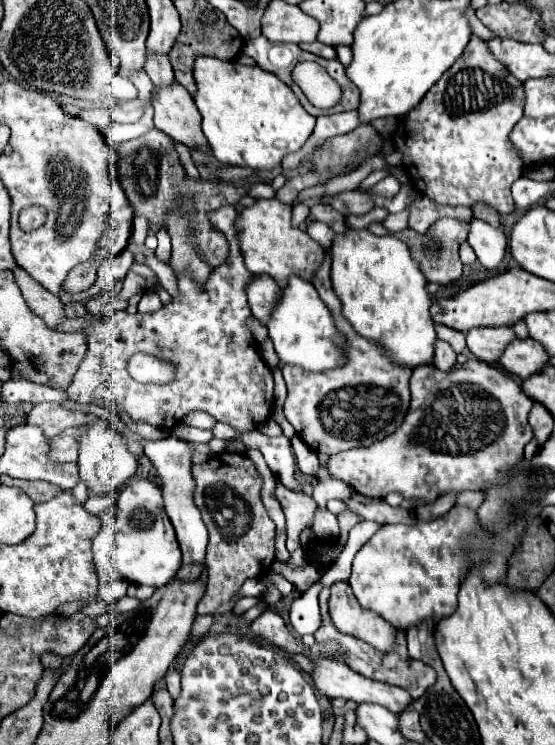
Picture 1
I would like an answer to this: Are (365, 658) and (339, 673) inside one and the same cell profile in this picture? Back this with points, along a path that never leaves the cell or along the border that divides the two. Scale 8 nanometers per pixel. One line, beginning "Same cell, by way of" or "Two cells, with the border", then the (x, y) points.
Two cells, with the border (330, 657), (340, 660), (348, 665), (352, 671), (356, 671), (356, 673), (368, 677), (368, 679), (405, 689), (413, 700)

